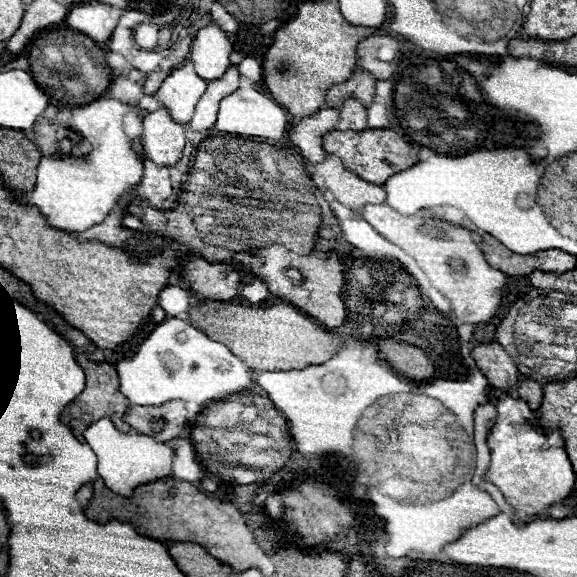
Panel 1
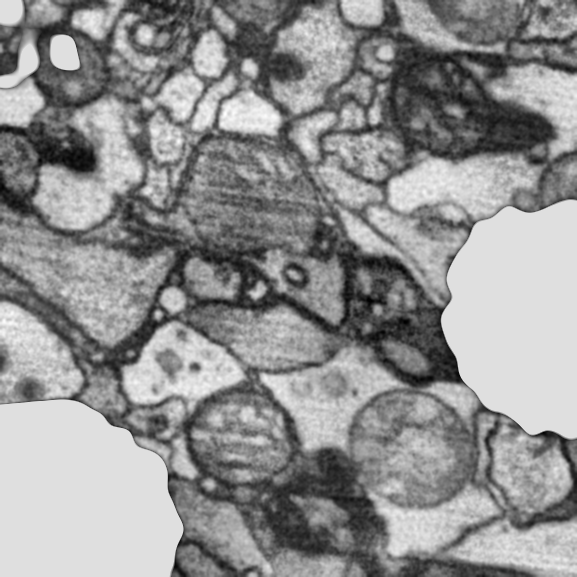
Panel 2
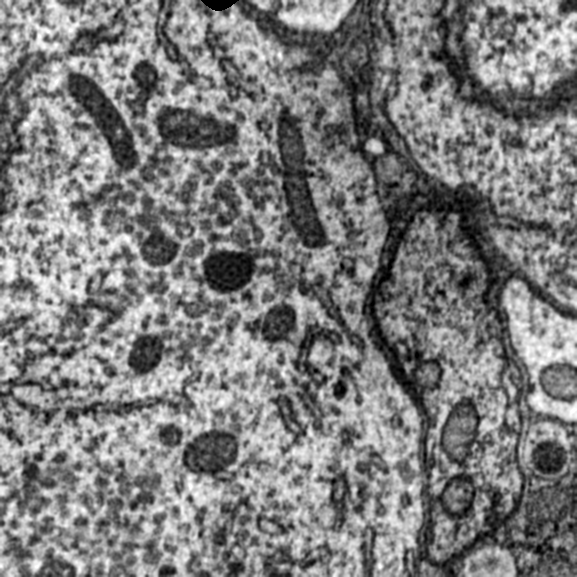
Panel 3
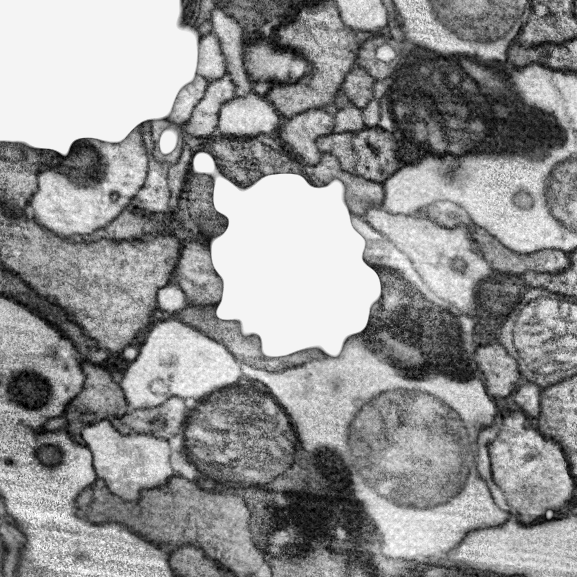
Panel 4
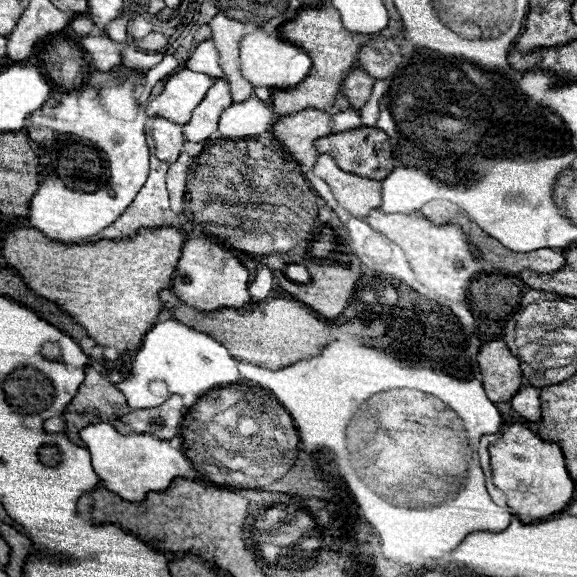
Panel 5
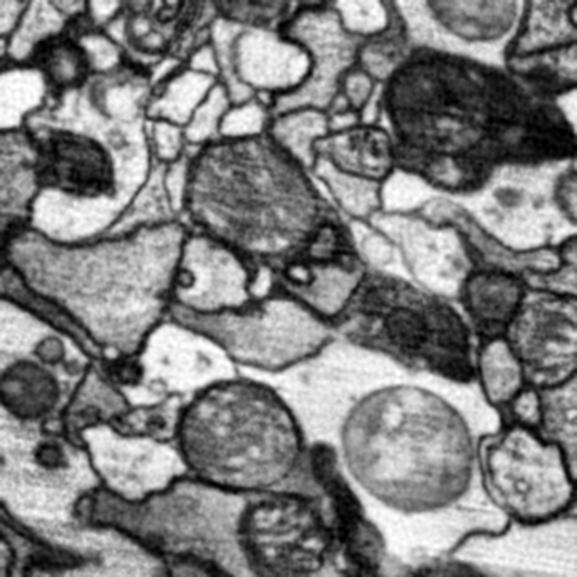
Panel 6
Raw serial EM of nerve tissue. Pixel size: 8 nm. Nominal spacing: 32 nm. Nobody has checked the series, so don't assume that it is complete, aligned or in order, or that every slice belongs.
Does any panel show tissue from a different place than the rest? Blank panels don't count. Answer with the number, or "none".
3

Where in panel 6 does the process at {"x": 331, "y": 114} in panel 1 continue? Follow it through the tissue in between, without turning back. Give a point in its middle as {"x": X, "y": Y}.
{"x": 296, "y": 132}

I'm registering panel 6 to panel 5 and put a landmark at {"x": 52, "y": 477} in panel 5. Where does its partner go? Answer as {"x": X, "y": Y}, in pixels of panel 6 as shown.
{"x": 52, "y": 477}

